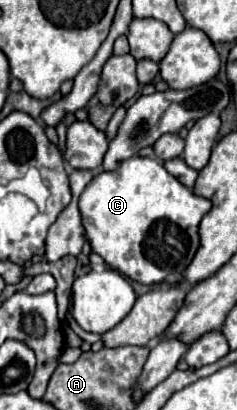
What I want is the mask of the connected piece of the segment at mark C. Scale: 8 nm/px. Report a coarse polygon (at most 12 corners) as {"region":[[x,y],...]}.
{"region":[[159,160],[95,176],[93,252],[135,282],[179,278],[211,202]]}

